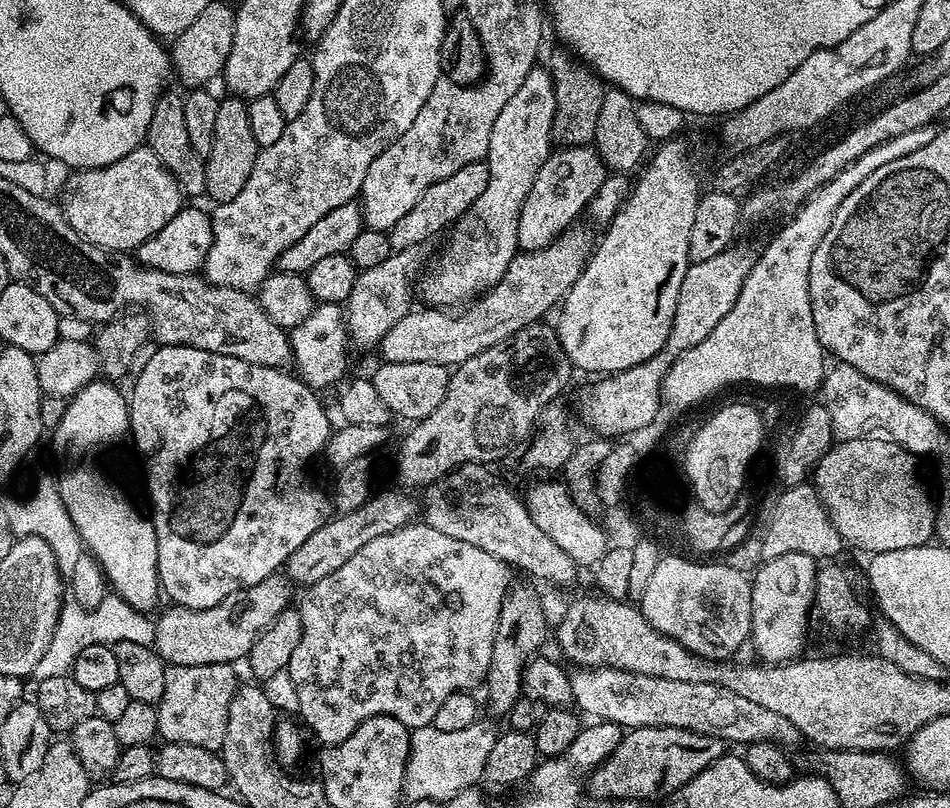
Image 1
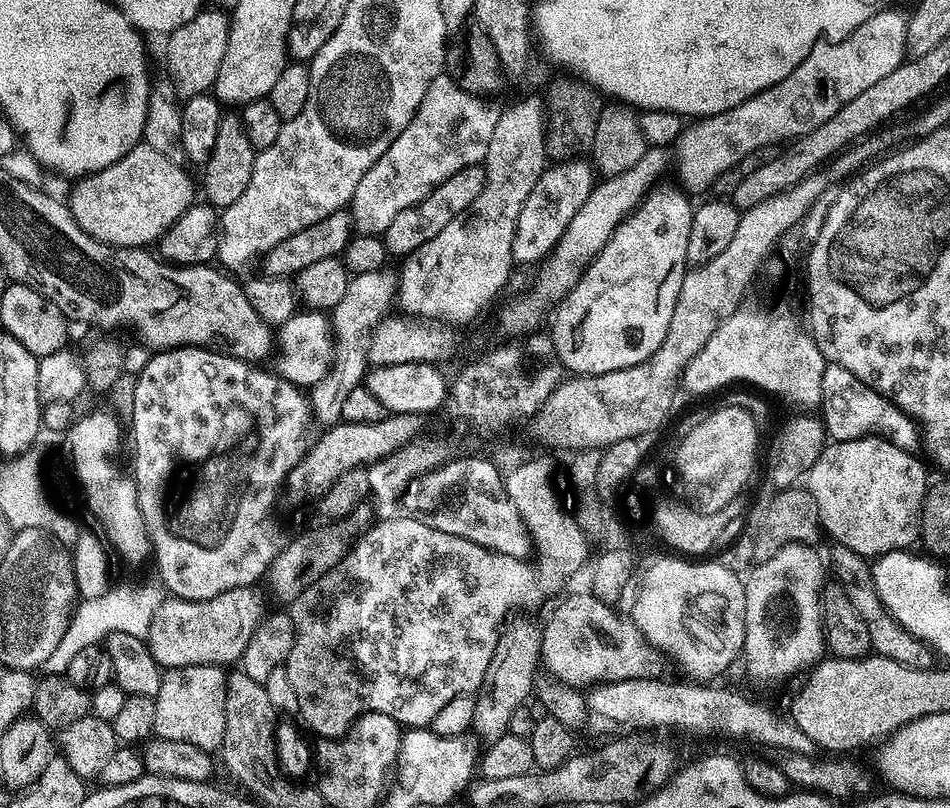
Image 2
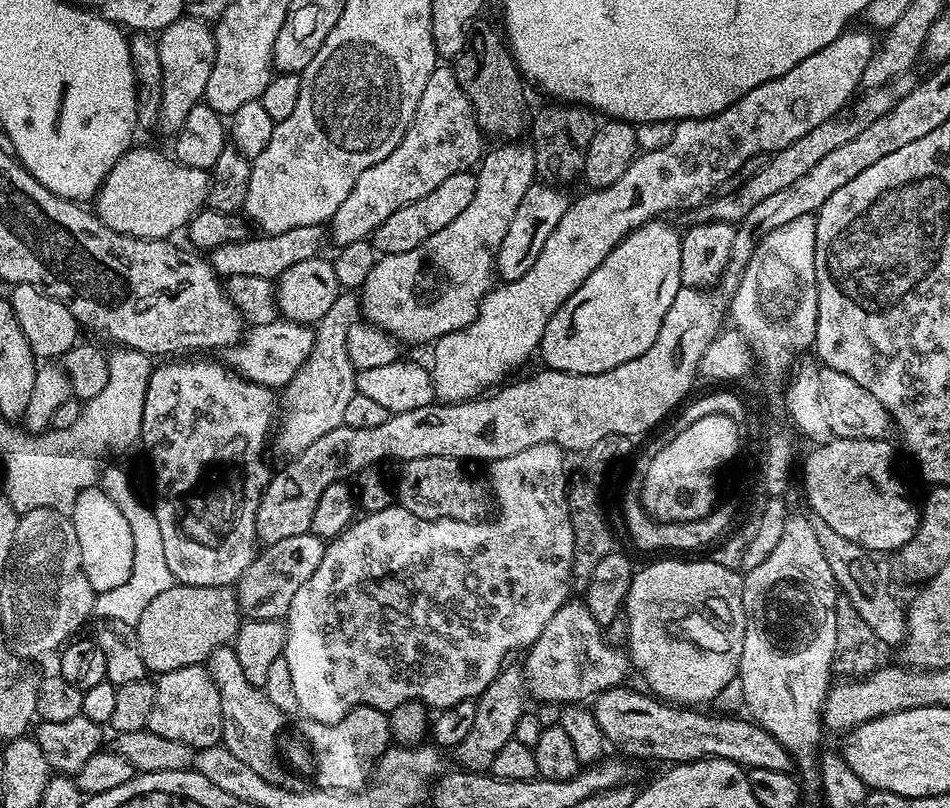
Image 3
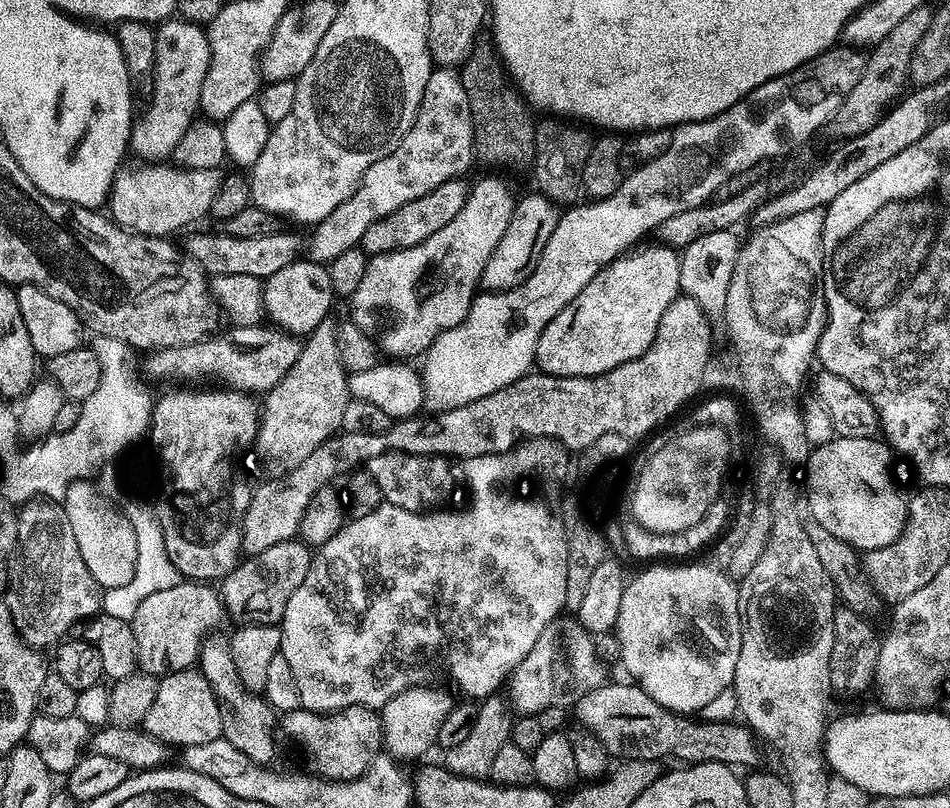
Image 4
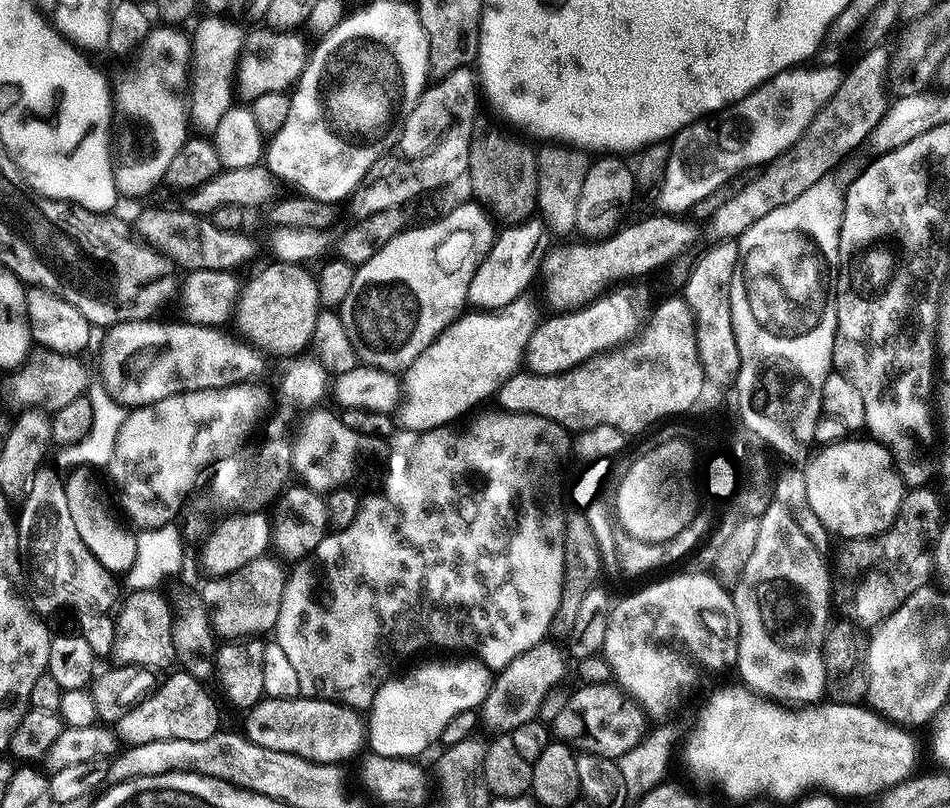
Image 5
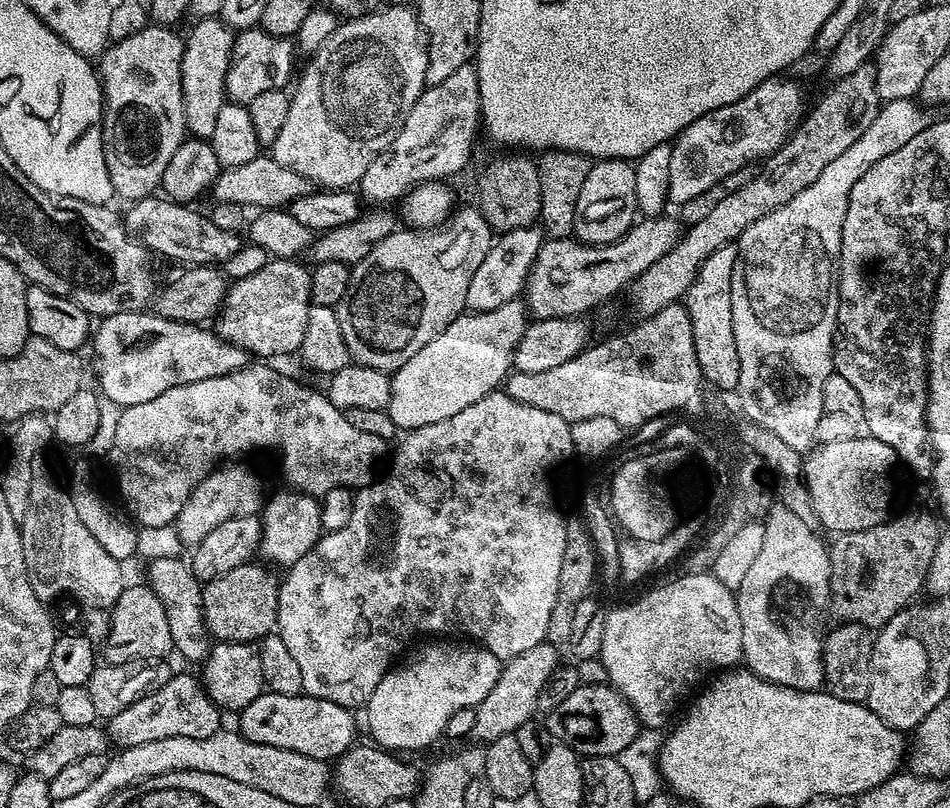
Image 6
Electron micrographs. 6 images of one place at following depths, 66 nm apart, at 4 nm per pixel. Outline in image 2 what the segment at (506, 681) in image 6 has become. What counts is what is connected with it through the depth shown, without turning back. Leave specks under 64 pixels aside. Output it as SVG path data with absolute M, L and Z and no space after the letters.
M590 590L572 592L552 613L548 621L543 621L542 635L540 638L540 658L543 667L548 667L548 672L553 681L568 684L572 688L581 690L591 689L601 684L613 684L623 680L654 680L661 675L660 672L666 665L665 657L638 630L633 620L620 618L613 605L602 602Z

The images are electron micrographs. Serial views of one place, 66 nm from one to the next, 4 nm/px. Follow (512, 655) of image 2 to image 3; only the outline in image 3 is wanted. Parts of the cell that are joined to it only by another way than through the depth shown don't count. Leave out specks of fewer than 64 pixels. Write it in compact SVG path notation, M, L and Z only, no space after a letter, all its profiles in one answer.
M505 666L500 669L494 682L486 686L481 696L475 697L476 709L474 710L474 723L470 734L462 738L462 742L454 750L454 756L461 769L469 772L488 772L492 767L498 750L512 740L514 726L518 726L520 713L525 711L526 681L523 671L519 667Z

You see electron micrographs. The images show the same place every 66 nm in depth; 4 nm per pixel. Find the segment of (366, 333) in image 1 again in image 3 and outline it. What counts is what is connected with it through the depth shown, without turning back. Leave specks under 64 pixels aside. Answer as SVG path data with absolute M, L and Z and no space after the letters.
M344 290L334 302L334 306L330 306L330 310L326 310L326 314L314 326L316 338L312 352L280 396L285 416L281 424L279 421L274 444L286 454L285 457L300 456L323 435L343 424L347 404L357 391L357 372L346 352L346 330L350 330L350 326L357 323L360 315L360 296L355 291Z

